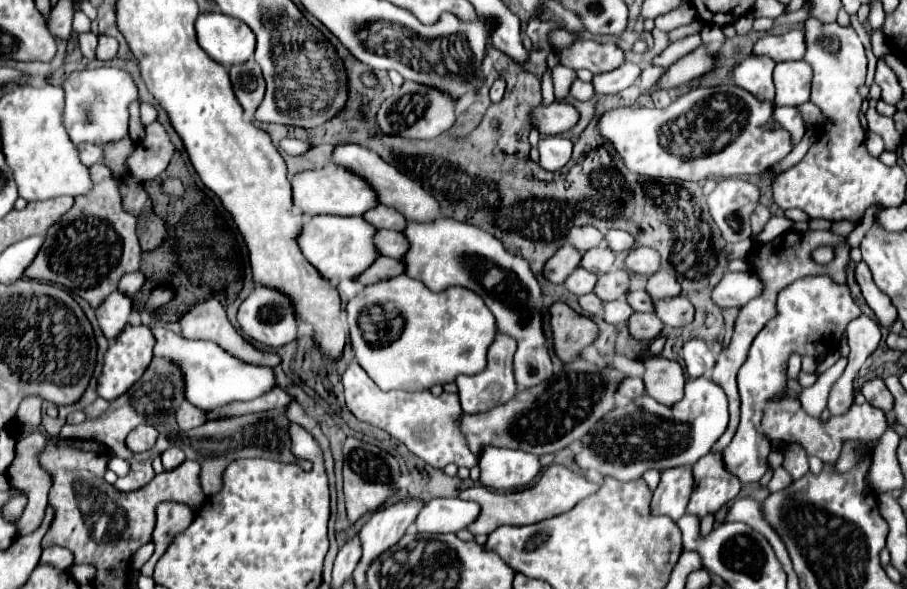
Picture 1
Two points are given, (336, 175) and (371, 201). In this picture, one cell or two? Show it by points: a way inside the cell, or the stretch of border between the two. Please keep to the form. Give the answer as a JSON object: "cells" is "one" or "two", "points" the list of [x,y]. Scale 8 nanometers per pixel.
{"cells":"one","points":[[353,198]]}

